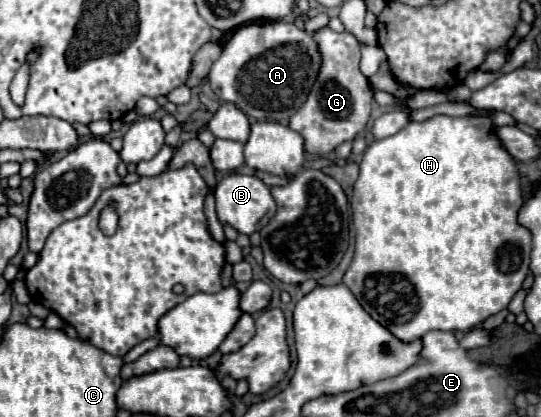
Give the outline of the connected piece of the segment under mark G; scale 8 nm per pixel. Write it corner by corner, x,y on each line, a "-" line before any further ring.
328,27
312,33
318,43
318,51
322,55
322,65
318,77
310,89
304,105
290,117
290,129
304,137
304,147
308,153
328,155
340,143
352,141
368,123
370,105
372,105
372,89
368,79
360,73
360,47
352,33
336,33

